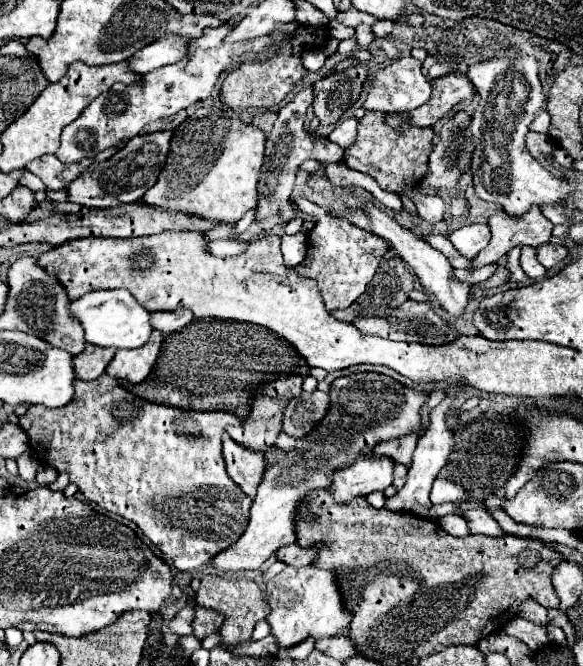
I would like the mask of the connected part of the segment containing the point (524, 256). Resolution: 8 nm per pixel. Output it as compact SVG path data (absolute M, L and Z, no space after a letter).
M522 246L520 264L522 266L536 266L536 248L534 246Z

